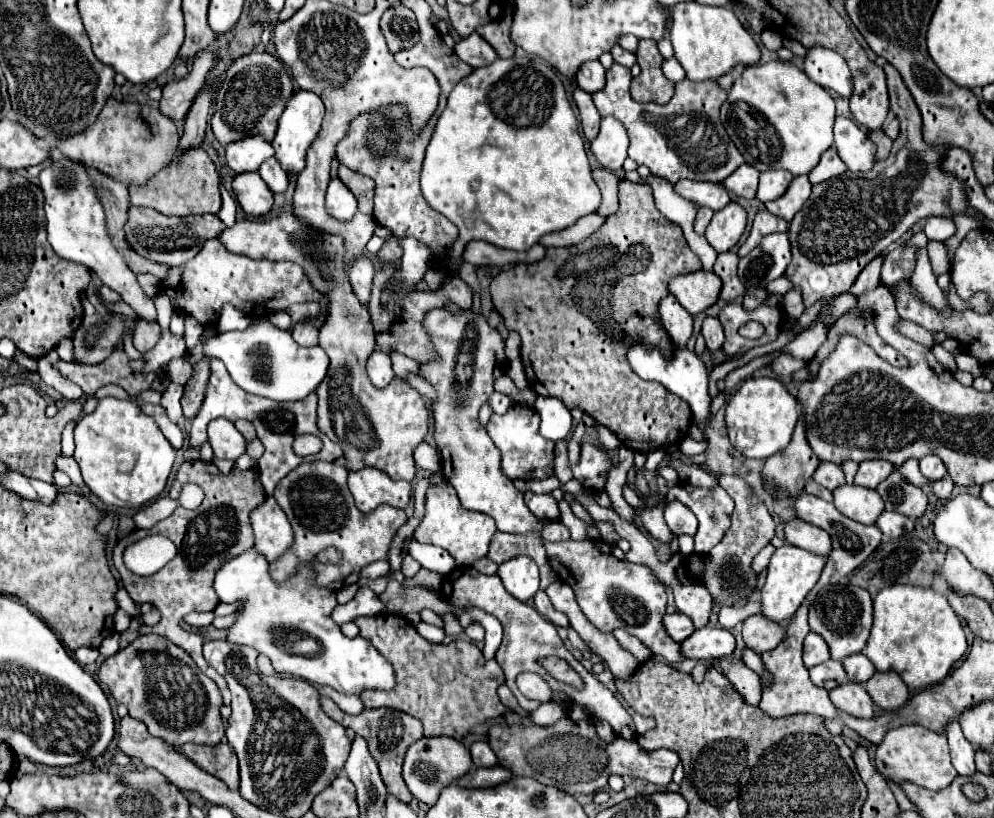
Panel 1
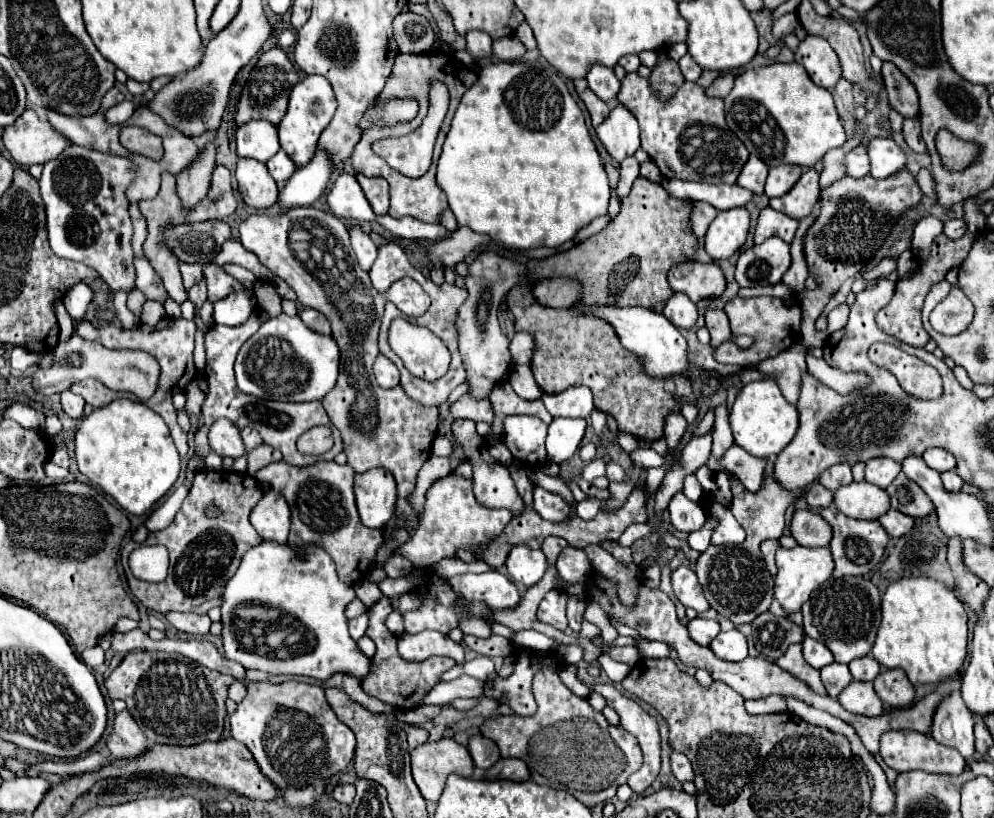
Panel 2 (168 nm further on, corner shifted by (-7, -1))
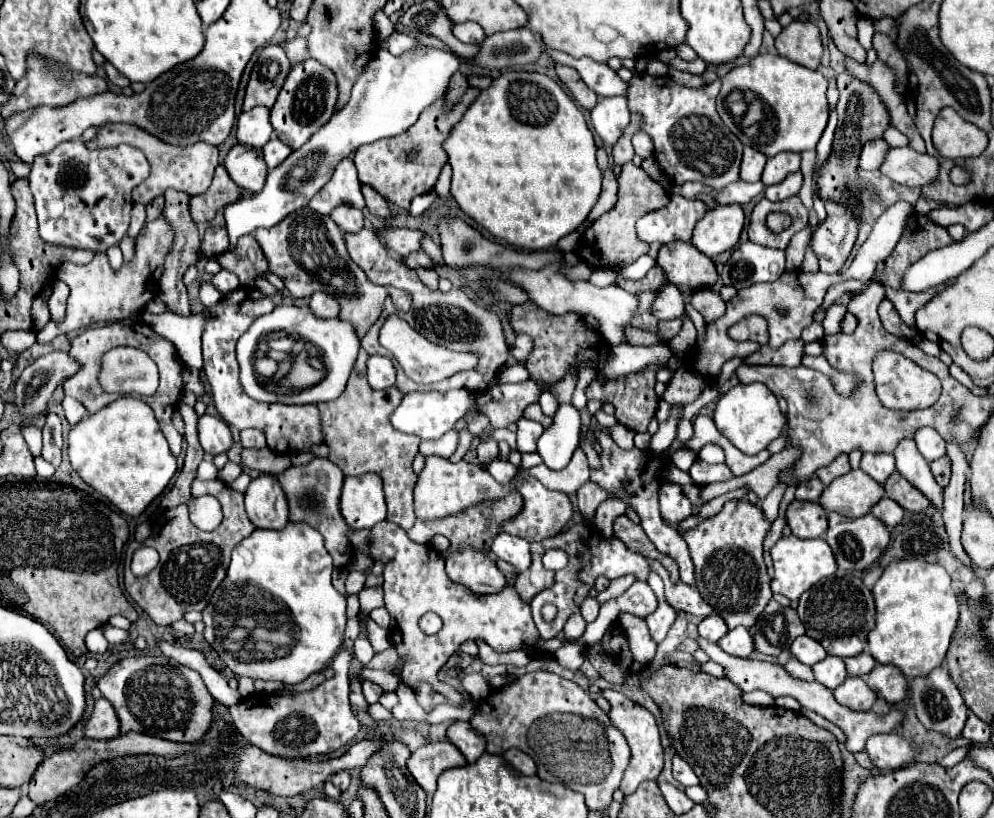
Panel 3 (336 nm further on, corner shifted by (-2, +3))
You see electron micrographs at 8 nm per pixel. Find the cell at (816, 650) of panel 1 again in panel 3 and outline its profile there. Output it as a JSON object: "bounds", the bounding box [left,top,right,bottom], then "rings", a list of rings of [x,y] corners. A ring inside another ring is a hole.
{"bounds":[791,635,827,665],"rings":[[[807,635],[803,637],[797,637],[791,645],[791,653],[797,661],[801,661],[803,665],[815,665],[817,661],[825,659],[827,653],[825,649],[821,647],[821,643],[817,643],[815,639],[809,639]]]}

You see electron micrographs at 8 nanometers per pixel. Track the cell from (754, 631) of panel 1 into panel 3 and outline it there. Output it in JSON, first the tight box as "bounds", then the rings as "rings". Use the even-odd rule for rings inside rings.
{"bounds":[751,599,805,657],"rings":[[[771,599],[751,629],[751,635],[759,653],[777,657],[787,651],[799,635],[805,635],[805,627],[801,627],[801,619],[793,607],[781,607]]]}

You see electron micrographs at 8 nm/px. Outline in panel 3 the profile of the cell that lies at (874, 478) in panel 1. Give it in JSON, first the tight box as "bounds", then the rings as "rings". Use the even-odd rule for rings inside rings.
{"bounds":[861,453,895,485],"rings":[[[863,453],[861,469],[879,485],[883,485],[885,479],[895,471],[895,459],[891,453]]]}

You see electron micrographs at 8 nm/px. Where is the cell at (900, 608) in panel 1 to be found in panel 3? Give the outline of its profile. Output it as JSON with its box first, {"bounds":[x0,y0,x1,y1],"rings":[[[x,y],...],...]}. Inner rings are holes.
{"bounds":[869,559,959,677],"rings":[[[899,559],[885,567],[881,579],[873,587],[877,625],[869,631],[869,653],[881,665],[895,665],[905,677],[929,675],[945,659],[959,619],[957,593],[951,589],[951,579],[941,565]]]}

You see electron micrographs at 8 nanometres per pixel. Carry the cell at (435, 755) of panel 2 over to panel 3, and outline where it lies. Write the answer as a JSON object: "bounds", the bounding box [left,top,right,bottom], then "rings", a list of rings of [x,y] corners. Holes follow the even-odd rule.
{"bounds":[407,741,465,793],"rings":[[[449,741],[427,743],[411,753],[407,767],[415,781],[425,789],[425,793],[435,793],[437,779],[443,771],[465,765],[465,757],[461,751]]]}

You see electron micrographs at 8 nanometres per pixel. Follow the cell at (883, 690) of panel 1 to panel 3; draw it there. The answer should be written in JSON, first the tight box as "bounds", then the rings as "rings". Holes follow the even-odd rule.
{"bounds":[865,665,907,705],"rings":[[[875,665],[865,681],[877,693],[877,697],[891,705],[901,703],[907,695],[907,681],[893,665]]]}

